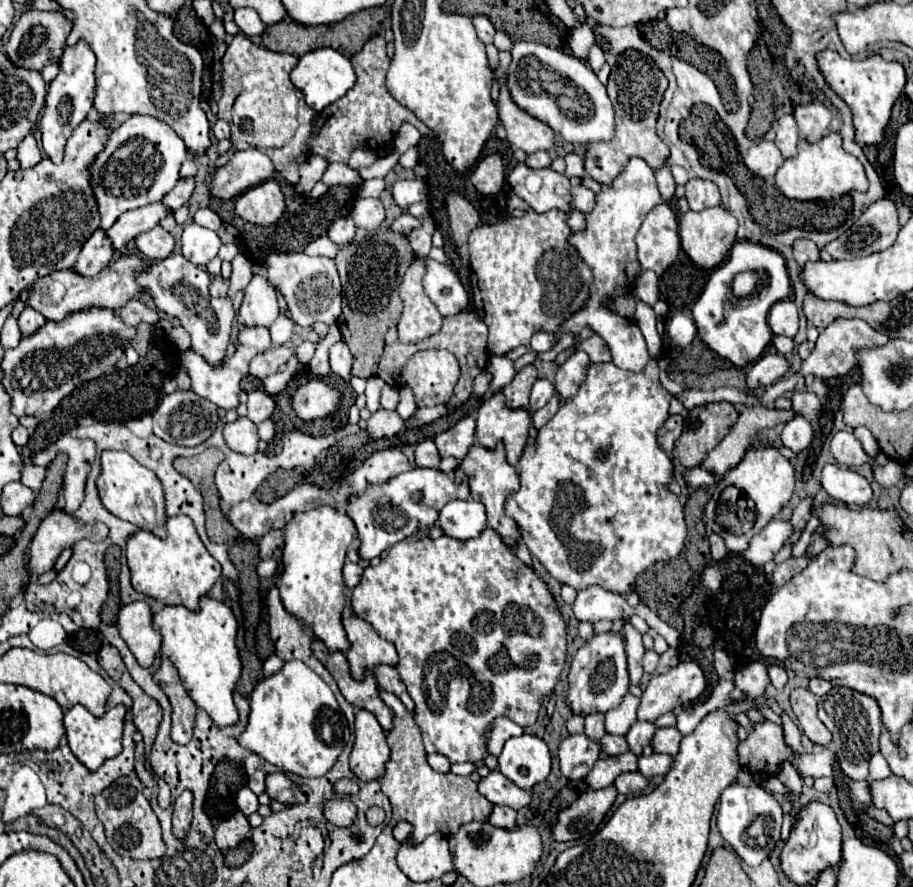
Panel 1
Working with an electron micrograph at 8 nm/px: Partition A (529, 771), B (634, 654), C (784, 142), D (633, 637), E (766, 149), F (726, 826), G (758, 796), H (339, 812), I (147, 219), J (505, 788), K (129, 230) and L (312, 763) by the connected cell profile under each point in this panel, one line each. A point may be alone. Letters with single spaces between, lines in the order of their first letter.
A
B D
C
E
F G
H
I K
J
L

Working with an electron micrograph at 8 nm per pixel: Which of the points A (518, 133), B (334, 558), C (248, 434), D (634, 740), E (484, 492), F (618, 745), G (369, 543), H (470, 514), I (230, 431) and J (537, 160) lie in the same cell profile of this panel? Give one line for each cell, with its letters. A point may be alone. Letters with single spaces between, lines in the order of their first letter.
A
B
C I
D
E
F
G
H
J

